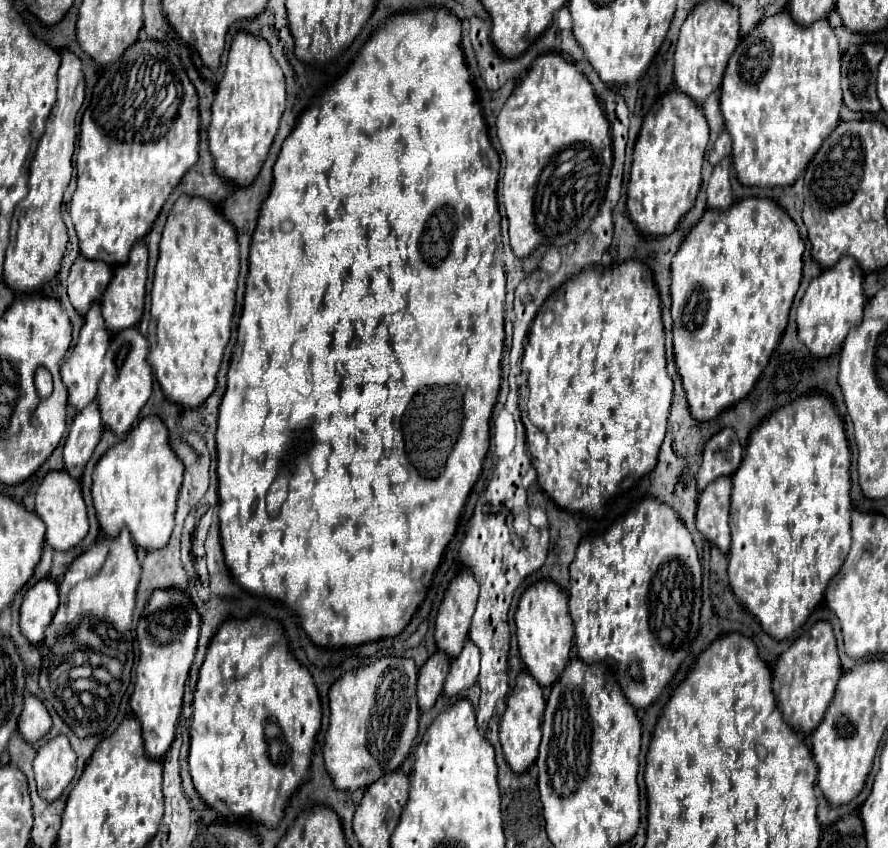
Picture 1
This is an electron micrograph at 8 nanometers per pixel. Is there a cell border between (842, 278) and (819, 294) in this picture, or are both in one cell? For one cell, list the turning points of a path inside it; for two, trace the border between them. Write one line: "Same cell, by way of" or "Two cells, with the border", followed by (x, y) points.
Same cell, by way of (840, 277), (828, 281), (824, 289)

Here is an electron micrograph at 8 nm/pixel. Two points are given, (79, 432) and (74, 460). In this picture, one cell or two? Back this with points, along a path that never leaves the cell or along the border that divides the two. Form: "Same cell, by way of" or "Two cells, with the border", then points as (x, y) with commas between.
Same cell, by way of (74, 445)

